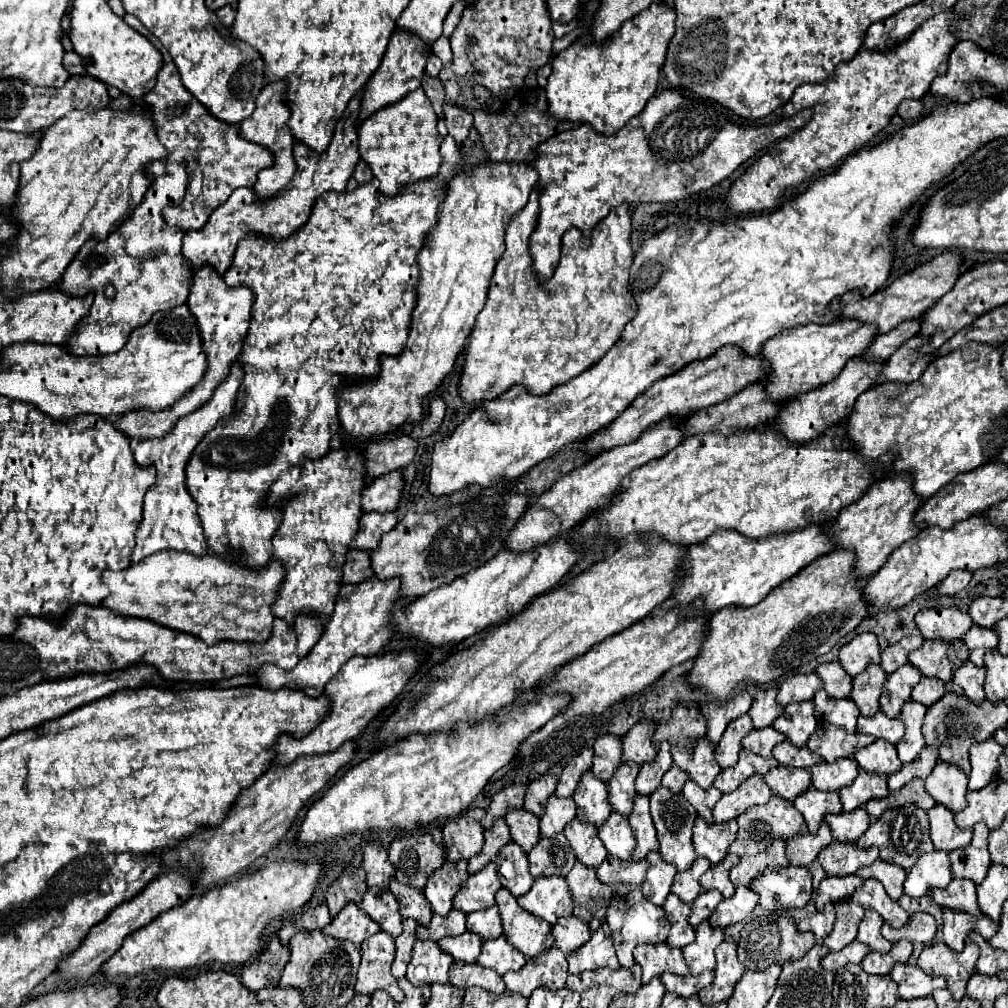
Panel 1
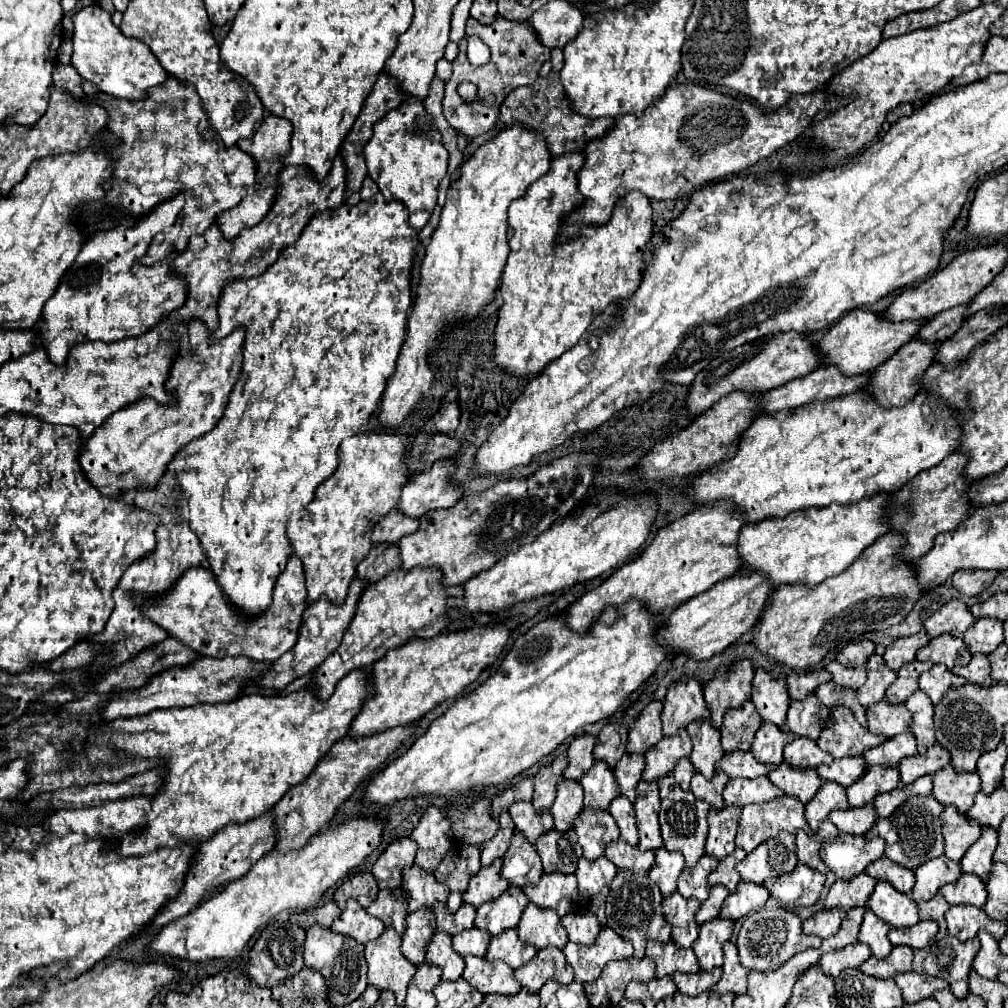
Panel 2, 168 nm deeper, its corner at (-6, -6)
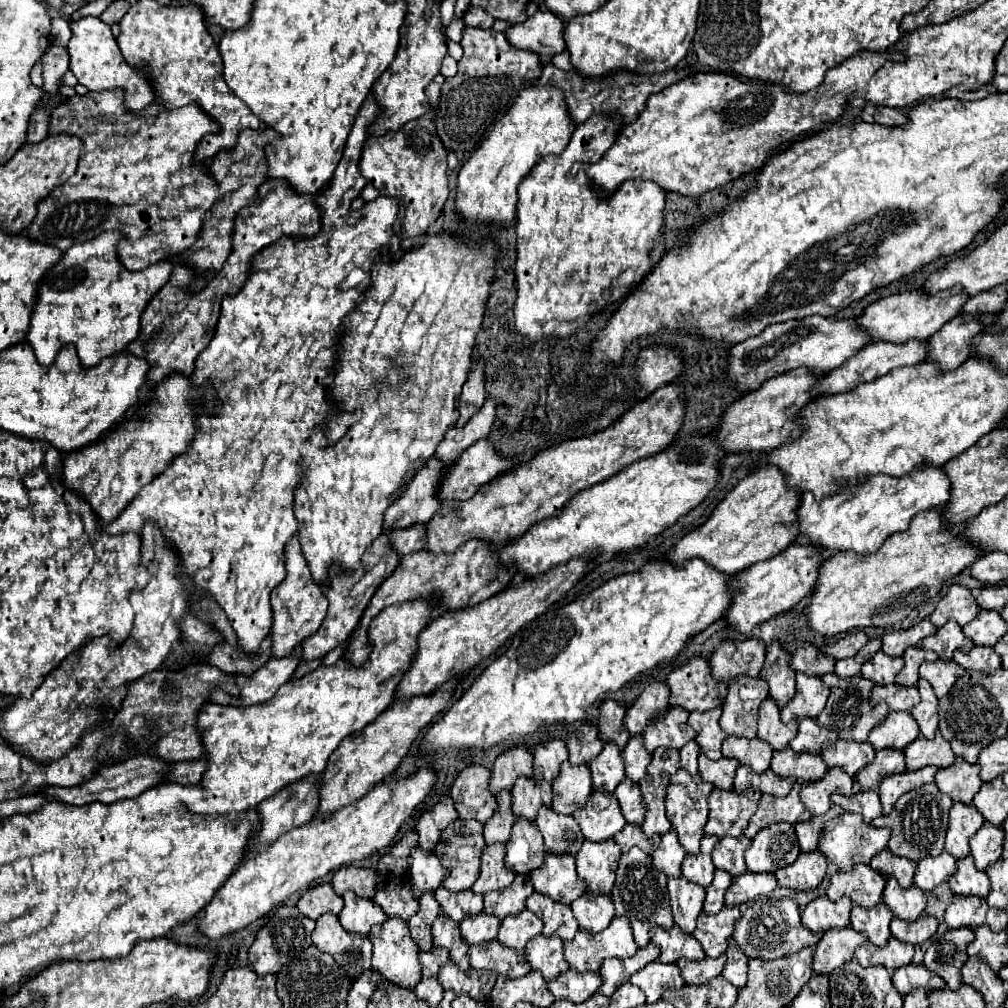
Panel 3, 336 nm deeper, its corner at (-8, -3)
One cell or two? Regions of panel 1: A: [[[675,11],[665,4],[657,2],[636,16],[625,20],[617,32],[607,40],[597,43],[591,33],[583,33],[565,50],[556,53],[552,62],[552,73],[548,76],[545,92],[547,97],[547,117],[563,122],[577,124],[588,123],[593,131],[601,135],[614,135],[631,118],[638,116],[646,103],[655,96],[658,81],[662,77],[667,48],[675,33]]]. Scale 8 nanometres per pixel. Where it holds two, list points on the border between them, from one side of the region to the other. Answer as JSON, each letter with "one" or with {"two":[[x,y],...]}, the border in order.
{"A":"one"}

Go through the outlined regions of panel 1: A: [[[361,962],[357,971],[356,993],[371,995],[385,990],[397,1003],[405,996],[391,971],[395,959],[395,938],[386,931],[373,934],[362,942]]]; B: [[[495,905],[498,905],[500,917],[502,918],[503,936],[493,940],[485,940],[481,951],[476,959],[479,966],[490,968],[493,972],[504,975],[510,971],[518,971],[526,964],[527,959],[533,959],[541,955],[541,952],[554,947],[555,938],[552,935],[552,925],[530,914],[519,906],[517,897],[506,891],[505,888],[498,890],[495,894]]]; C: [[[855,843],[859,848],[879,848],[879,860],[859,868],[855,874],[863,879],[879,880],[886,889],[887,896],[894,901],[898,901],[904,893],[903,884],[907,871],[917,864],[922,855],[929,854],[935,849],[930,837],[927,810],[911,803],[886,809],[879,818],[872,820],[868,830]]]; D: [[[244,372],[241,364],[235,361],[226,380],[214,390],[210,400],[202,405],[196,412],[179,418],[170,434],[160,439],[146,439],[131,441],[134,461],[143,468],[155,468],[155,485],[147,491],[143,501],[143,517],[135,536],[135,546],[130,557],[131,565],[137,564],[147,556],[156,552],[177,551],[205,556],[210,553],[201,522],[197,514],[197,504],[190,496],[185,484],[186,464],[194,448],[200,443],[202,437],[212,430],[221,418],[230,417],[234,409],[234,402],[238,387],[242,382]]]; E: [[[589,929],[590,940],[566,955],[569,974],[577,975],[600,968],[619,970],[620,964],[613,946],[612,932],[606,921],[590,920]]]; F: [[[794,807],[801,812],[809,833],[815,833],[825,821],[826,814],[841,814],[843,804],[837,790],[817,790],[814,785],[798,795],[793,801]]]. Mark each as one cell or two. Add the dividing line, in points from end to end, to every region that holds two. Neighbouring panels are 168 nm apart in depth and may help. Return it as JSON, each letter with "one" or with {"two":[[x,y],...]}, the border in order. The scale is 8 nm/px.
{"A":"one","B":{"two":[[503,935],[514,947],[526,959]]},"C":{"two":[[879,859],[897,863],[906,871]]},"D":"one","E":"one","F":"one"}

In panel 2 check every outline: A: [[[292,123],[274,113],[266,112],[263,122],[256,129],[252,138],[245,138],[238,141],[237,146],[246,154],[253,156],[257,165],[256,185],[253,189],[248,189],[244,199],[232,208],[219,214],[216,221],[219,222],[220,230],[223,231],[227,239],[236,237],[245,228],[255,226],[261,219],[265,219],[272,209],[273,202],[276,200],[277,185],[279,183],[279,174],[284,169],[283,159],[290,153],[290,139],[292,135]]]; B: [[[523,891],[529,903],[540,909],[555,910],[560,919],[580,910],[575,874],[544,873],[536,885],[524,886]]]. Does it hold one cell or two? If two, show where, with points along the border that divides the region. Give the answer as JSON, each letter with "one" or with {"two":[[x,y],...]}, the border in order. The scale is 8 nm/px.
{"A":"one","B":"one"}

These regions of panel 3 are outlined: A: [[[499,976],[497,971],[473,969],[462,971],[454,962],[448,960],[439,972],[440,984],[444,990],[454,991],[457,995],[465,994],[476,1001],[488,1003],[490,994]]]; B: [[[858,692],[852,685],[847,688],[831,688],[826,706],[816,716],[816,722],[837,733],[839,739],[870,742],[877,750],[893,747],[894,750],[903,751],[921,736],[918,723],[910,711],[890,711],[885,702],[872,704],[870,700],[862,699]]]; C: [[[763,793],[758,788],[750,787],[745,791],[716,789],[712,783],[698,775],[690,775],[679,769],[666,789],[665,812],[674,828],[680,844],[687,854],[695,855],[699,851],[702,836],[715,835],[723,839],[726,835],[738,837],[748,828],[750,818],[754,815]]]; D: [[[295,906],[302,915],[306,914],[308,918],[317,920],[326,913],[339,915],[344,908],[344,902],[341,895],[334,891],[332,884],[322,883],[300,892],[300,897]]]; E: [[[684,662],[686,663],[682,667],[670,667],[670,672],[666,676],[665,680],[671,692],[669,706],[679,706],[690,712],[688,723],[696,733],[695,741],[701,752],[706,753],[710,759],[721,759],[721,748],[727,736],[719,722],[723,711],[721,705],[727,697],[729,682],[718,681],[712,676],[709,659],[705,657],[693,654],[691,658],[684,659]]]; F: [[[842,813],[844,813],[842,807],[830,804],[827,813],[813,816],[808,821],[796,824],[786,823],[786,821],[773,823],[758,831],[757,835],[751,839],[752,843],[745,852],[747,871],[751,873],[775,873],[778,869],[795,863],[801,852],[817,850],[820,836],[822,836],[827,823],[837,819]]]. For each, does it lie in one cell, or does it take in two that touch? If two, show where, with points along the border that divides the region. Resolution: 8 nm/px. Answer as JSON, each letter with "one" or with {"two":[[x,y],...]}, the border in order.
{"A":"one","B":{"two":[[890,711],[869,731],[868,741]]},"C":{"two":[[714,787],[707,796],[708,812],[703,827],[704,833]]},"D":"one","E":{"two":[[721,706],[707,710],[694,709],[690,712]]},"F":{"two":[[794,824],[797,843],[801,851]]}}

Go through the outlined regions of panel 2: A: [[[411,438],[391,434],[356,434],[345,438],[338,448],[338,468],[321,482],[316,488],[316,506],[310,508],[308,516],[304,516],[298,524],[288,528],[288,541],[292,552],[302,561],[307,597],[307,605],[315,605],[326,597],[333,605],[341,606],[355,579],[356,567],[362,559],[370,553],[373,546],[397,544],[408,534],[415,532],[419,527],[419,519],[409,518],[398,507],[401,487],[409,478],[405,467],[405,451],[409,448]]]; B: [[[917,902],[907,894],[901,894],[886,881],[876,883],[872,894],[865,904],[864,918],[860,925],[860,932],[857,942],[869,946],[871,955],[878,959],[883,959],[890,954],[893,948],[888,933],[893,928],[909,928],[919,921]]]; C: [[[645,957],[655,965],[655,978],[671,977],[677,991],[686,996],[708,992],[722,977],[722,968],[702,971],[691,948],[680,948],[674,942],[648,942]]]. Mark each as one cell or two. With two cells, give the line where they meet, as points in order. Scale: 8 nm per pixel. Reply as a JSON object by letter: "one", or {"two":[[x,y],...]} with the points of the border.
{"A":{"two":[[396,507],[392,507],[373,525],[370,537],[373,545]]},"B":{"two":[[865,909],[871,909],[893,926]]},"C":{"two":[[701,969],[695,973],[675,971],[671,976]]}}

